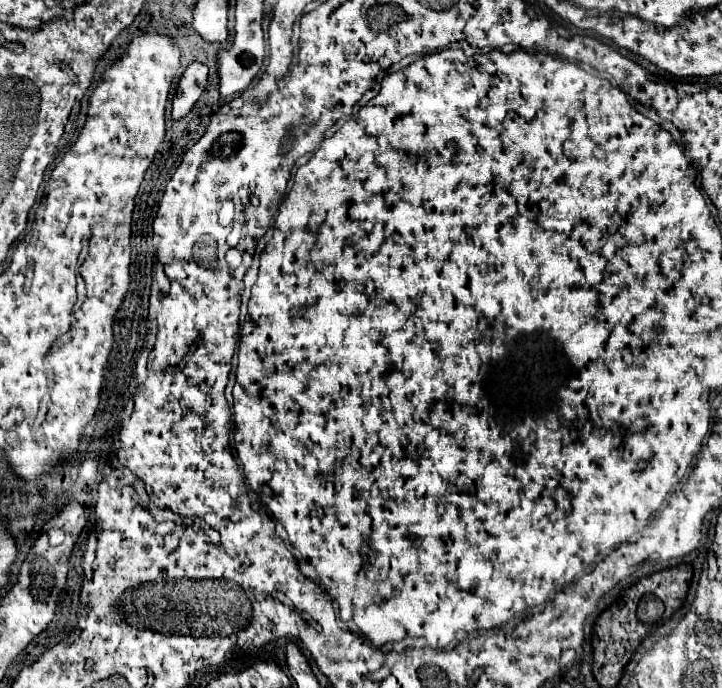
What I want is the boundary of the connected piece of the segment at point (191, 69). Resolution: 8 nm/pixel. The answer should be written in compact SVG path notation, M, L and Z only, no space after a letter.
M191 63L181 75L179 89L173 97L173 119L185 117L193 109L205 87L207 87L207 67L203 63Z

